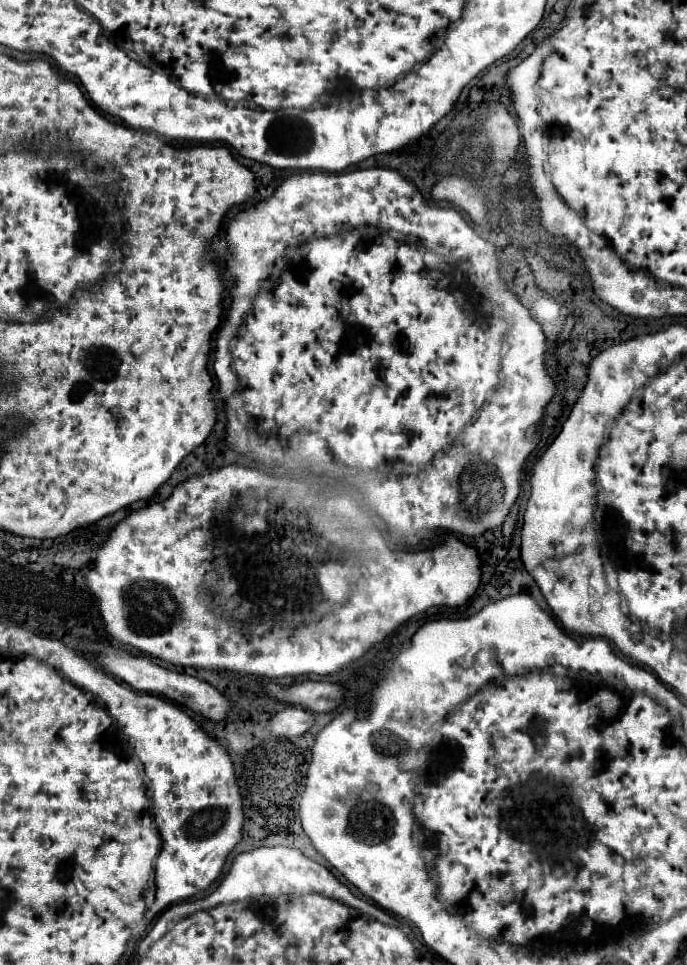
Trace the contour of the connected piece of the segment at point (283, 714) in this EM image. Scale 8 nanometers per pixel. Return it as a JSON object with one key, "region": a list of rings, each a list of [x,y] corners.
{"region":[[[285,708],[269,720],[269,730],[281,738],[303,736],[315,724],[315,714],[303,708]]]}

